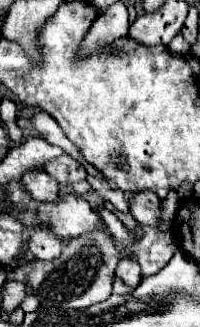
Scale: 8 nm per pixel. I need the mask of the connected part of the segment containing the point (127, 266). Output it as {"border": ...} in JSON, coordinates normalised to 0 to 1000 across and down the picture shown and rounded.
{"border":[[[610,783],[600,801],[590,801],[590,820],[580,820],[580,844],[600,844],[630,869],[700,869],[710,856],[710,832],[700,832],[700,813],[680,801],[680,789],[650,789],[650,783]]]}

